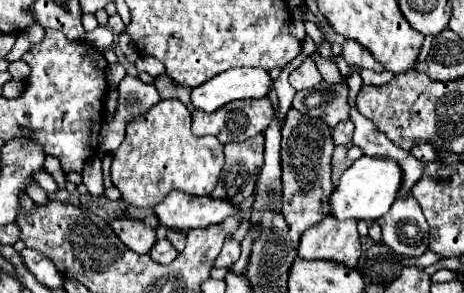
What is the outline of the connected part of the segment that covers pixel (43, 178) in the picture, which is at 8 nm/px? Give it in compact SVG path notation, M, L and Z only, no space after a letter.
M38 172L38 174L34 174L34 178L36 178L36 182L38 182L48 194L54 194L54 192L60 190L58 184L54 182L54 178L52 178L48 172Z

